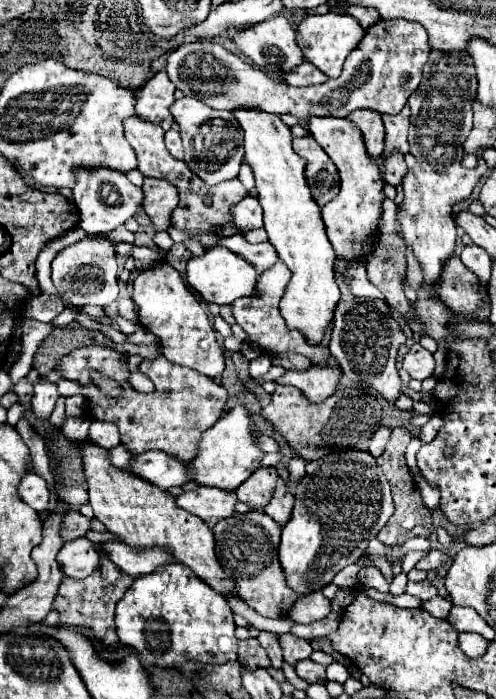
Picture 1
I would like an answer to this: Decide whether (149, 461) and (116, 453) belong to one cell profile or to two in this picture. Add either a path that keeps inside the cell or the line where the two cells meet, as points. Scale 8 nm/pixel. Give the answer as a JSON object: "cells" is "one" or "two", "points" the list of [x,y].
{"cells":"two","points":[[127,470],[133,455]]}

